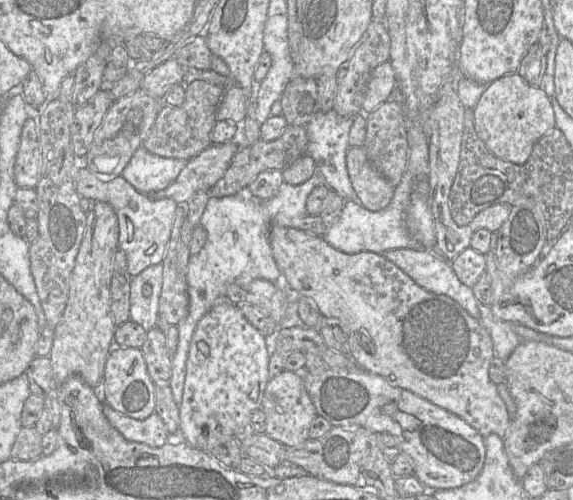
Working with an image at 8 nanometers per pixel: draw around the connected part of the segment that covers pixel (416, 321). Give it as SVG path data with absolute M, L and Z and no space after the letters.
M276 224L272 225L270 229L269 241L276 265L281 272L282 284L285 284L296 297L306 296L312 298L317 304L320 313L325 318L336 318L341 322L342 329L349 337L347 343L349 356L351 356L361 369L379 375L391 386L409 390L421 398L459 416L483 437L490 434L497 434L502 439L505 437L511 425L511 418L509 417L504 401L498 394L497 385L489 379L489 366L494 357L493 342L479 320L471 317L464 308L450 297L430 293L418 286L400 268L381 254L374 252L345 254L330 246L324 237L310 234L298 228L283 227Z

